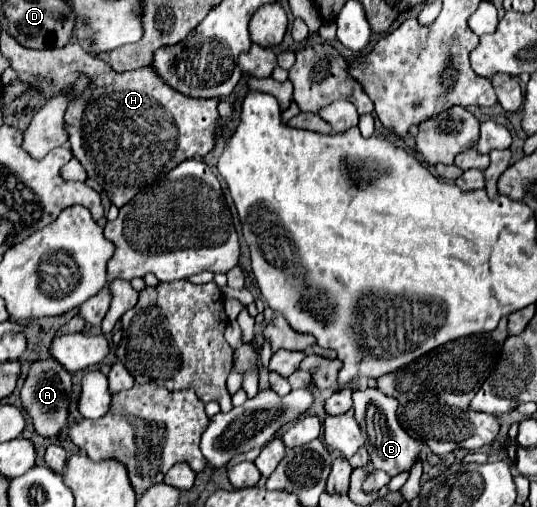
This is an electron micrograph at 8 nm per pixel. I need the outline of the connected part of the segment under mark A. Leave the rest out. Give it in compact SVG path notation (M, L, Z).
M53 359L37 361L31 365L29 377L21 389L21 401L33 419L33 427L43 437L55 437L61 429L67 427L67 407L71 393L71 373L55 363Z

